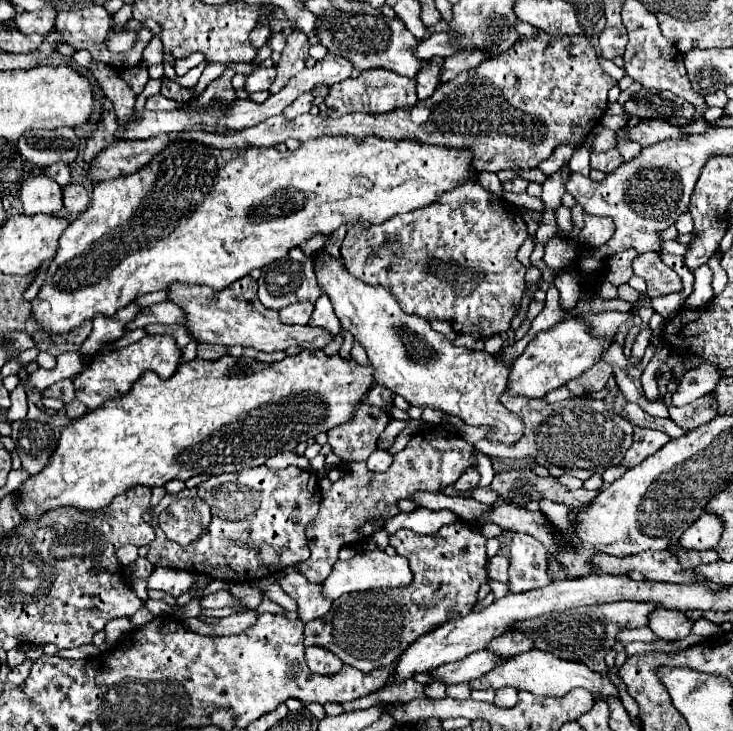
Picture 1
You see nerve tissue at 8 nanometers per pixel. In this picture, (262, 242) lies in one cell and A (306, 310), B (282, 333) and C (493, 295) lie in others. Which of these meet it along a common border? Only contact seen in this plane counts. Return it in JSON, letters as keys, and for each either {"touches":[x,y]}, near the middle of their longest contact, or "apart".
{"A":"apart","B":{"touches":[206,284]},"C":{"touches":[412,210]}}

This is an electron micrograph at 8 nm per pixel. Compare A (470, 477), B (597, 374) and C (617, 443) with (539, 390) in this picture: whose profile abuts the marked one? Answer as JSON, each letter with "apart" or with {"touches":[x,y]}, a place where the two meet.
{"A":"apart","B":{"touches":[582,372]},"C":{"touches":[523,396]}}

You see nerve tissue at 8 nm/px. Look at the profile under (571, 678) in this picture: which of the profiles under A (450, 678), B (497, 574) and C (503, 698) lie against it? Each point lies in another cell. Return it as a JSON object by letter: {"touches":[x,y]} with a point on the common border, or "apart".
{"A":{"touches":[488,672]},"B":"apart","C":{"touches":[509,686]}}

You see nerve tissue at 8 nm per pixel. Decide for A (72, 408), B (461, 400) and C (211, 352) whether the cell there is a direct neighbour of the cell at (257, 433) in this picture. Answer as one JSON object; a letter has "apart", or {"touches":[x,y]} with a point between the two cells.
{"A":{"touches":[81,416]},"B":{"touches":[374,372]},"C":{"touches":[212,360]}}

